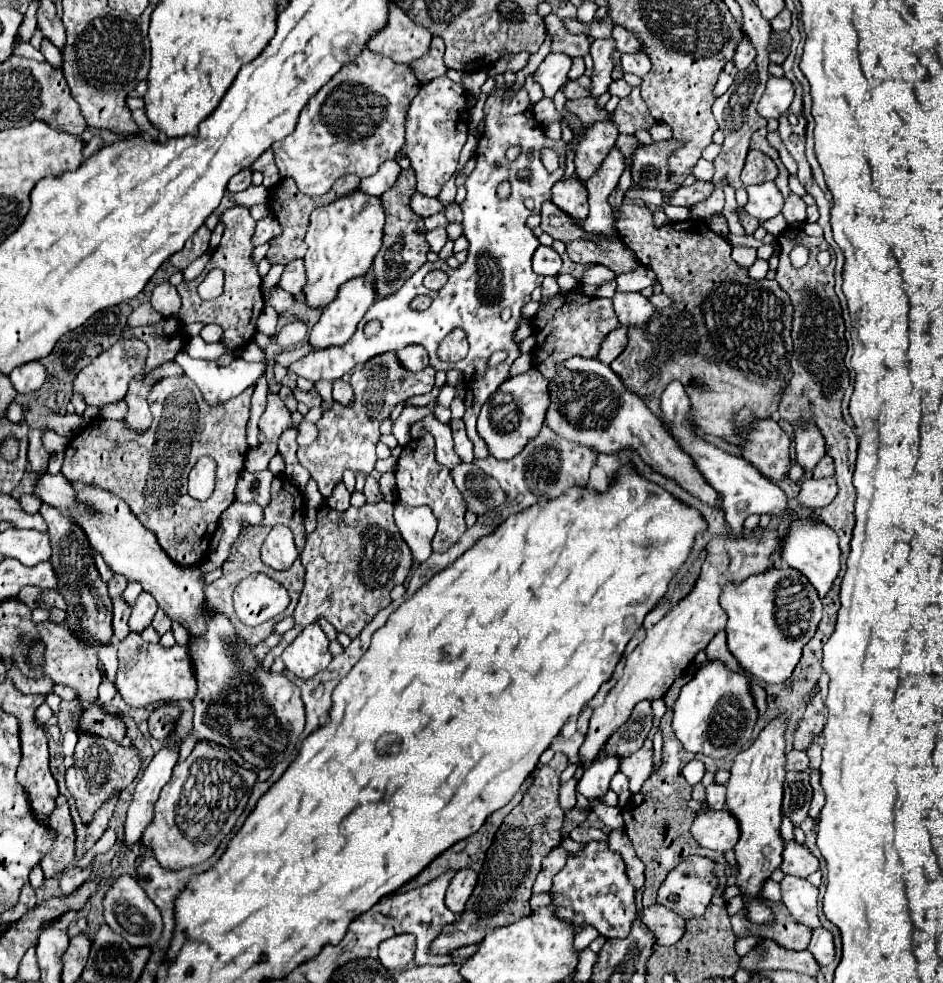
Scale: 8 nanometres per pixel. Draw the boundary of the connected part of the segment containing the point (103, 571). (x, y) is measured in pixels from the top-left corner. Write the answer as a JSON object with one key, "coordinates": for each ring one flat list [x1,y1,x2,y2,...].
{"coordinates":[[95,553,95,555,97,556,94,556,94,561,99,571,99,575,101,579,107,583,110,579,112,579,115,573,110,569,110,567,108,567,108,565,105,564,102,555,100,555,99,553]]}

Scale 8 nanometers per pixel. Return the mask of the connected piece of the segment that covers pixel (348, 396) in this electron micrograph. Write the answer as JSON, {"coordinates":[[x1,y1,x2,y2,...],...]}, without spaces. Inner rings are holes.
{"coordinates":[[341,379,335,381,332,384,332,397,344,406,352,404,354,401,354,393,349,382]]}

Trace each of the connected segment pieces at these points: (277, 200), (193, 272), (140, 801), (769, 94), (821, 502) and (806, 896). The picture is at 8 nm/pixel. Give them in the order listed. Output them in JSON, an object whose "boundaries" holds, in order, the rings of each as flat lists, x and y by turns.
{"boundaries":[[[344,175,344,177,340,177,340,179,332,185,332,189,330,189,326,195,322,195,322,197,306,197,306,195,302,195,302,193,298,191,298,187,294,185,292,179,284,179,280,185,272,187,272,189,270,189,270,209,272,209,274,217,280,221,284,233,282,233,280,237,276,237,276,239,270,241,270,249,268,249,268,255,266,255,266,257,270,259,270,263,272,263,272,265,276,265,276,263,286,265,286,263,290,263,290,261,294,261,294,259,304,257,304,253,306,253,304,235,306,235,306,229,308,229,308,223,310,223,310,213,312,213,316,207,328,205,328,203,336,201,338,197,344,197,344,195,352,193,352,191,358,187,358,181,360,181,360,179,354,177,354,175]],[[206,251,200,259,196,259,194,263,190,263,188,267,186,267,186,271,184,271,184,275,186,275,186,279,188,281,192,281,192,279,196,279,202,271,204,271,204,267,206,267,206,263,210,261,210,251]],[[162,747,154,755,150,765,144,769,142,777,138,779,134,801,128,809,128,817,124,825,124,839,122,839,124,851,140,841,142,829,150,823,154,801,158,799,162,787,170,781,176,761,178,761,178,747]],[[772,77,766,83,766,91,758,101,758,113,766,119,778,119,782,113,788,111,794,99,794,85,786,77]],[[834,475,826,479,806,479,802,483,798,501,808,509,822,509,832,503,836,493,838,493,838,485]],[[786,875,780,883,782,901,788,911,802,923,812,929,818,929,822,923,818,919,818,889,806,879]]]}

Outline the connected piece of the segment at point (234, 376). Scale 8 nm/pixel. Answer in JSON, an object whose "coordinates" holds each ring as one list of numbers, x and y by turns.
{"coordinates":[[186,351,178,353,176,363,200,387,210,405,238,397,244,389,256,385,256,381,268,371,268,363,248,363,244,359,236,359,230,365,218,365,216,361,192,359]]}

